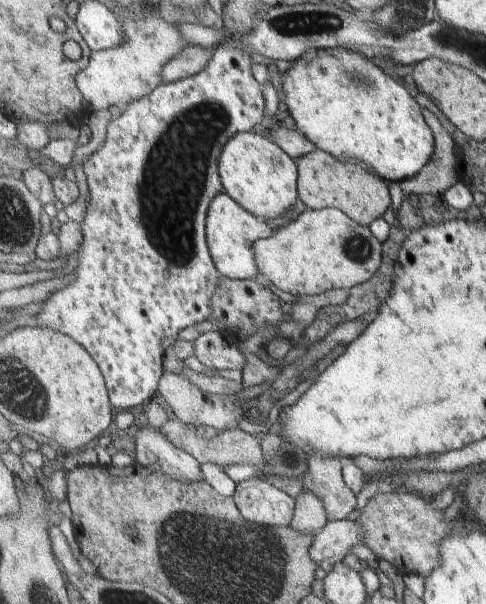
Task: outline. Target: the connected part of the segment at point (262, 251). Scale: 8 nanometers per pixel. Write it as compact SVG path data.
M326 207L325 210L305 210L288 226L281 227L273 237L257 241L254 245L256 259L265 282L273 284L281 291L292 295L321 294L331 288L350 290L367 282L380 269L384 260L384 245L376 237L371 227L353 220L345 211Z

